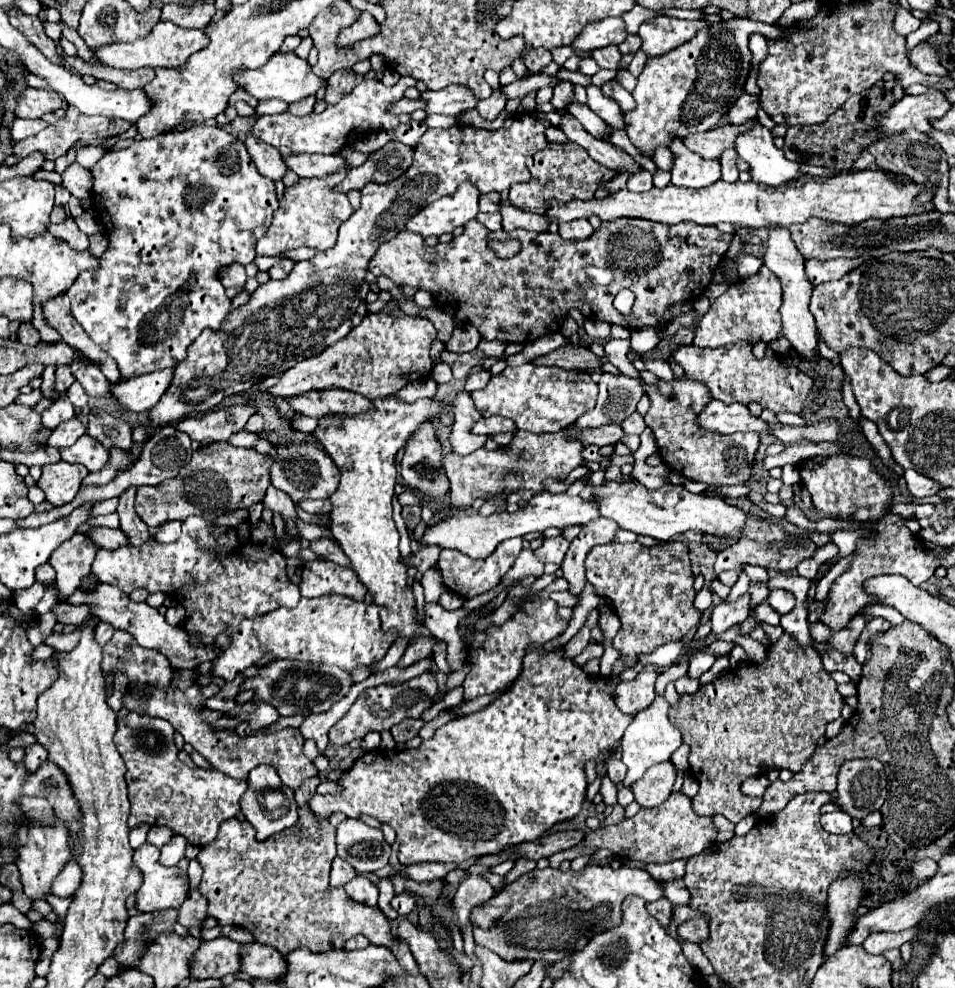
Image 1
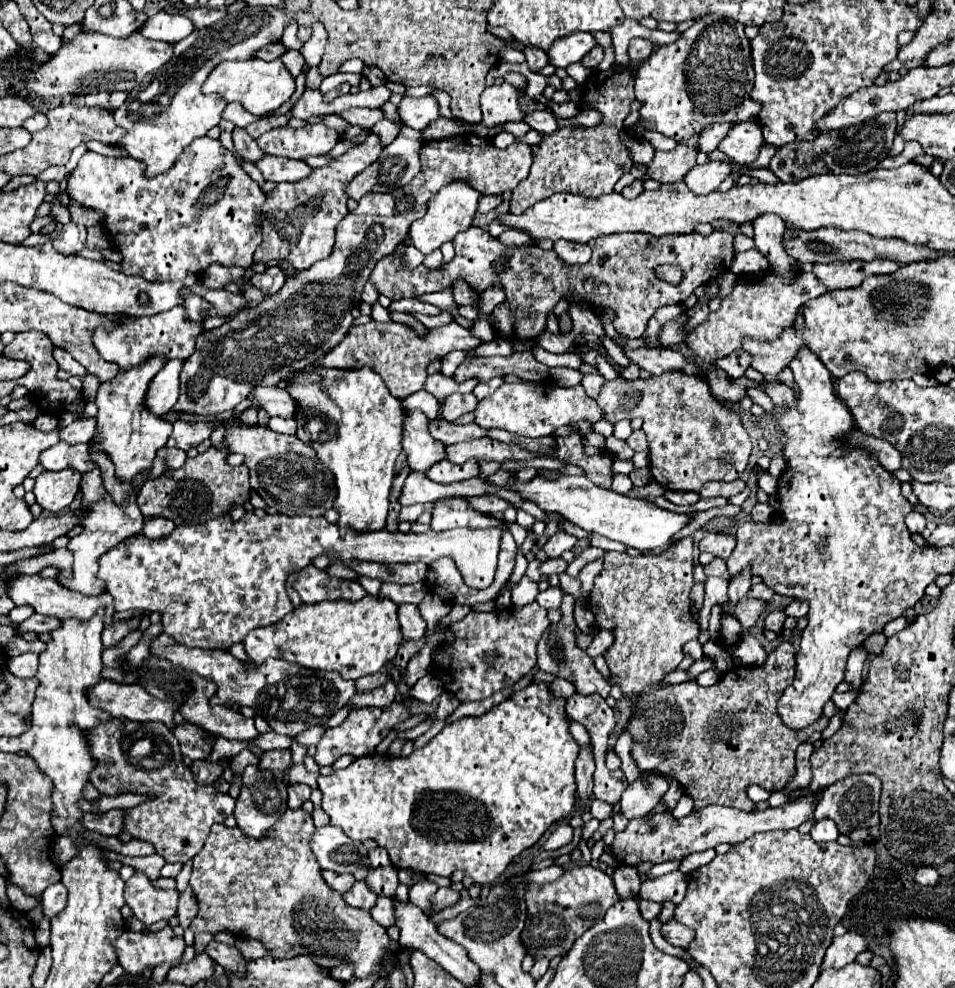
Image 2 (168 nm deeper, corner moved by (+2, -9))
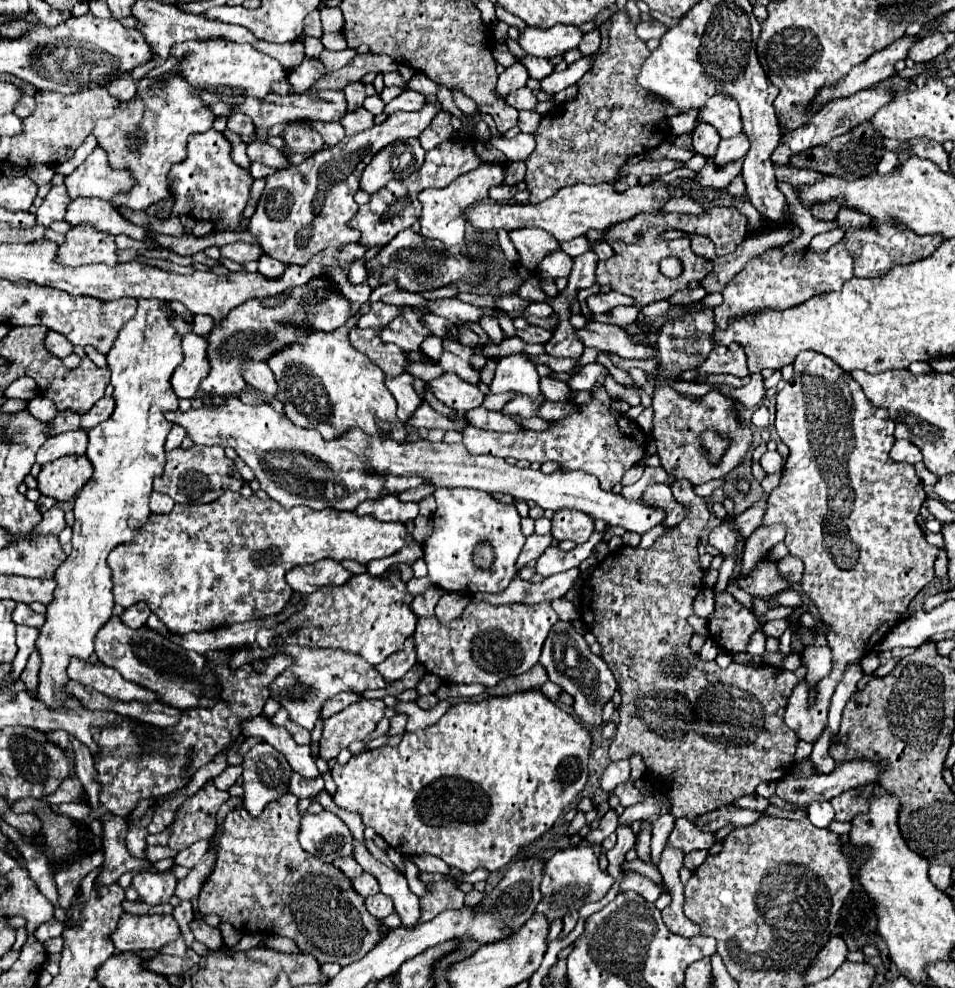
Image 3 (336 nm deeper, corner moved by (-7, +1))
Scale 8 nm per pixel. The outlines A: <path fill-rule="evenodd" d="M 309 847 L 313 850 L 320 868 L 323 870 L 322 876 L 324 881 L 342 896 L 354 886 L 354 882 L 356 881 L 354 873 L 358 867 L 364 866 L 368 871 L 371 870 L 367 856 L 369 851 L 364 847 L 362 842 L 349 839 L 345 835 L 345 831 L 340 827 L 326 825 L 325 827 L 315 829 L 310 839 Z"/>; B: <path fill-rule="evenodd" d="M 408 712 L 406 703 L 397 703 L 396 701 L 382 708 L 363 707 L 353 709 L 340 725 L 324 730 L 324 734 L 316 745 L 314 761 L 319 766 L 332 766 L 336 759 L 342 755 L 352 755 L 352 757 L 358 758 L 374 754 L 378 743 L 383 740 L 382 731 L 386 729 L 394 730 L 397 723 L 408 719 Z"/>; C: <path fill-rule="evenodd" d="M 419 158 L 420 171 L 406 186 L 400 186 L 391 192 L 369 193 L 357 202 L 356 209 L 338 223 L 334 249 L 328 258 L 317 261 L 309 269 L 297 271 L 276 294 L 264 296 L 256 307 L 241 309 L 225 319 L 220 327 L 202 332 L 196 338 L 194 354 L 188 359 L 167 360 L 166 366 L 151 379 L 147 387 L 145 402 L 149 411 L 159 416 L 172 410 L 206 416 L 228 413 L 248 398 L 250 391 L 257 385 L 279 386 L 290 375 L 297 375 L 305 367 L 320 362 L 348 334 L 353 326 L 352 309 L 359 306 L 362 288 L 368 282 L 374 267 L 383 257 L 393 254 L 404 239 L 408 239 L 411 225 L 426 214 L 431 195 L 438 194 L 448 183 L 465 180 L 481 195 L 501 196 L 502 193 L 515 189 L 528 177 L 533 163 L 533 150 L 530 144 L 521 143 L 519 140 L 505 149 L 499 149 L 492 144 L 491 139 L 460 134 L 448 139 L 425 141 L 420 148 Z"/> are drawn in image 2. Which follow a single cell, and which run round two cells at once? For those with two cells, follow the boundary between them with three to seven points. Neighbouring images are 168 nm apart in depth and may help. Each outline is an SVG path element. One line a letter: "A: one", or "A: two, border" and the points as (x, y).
A: two, border (323, 870), (331, 869), (342, 873), (351, 872), (353, 874)
B: one
C: two, border (185, 360), (179, 375), (179, 394), (173, 409)

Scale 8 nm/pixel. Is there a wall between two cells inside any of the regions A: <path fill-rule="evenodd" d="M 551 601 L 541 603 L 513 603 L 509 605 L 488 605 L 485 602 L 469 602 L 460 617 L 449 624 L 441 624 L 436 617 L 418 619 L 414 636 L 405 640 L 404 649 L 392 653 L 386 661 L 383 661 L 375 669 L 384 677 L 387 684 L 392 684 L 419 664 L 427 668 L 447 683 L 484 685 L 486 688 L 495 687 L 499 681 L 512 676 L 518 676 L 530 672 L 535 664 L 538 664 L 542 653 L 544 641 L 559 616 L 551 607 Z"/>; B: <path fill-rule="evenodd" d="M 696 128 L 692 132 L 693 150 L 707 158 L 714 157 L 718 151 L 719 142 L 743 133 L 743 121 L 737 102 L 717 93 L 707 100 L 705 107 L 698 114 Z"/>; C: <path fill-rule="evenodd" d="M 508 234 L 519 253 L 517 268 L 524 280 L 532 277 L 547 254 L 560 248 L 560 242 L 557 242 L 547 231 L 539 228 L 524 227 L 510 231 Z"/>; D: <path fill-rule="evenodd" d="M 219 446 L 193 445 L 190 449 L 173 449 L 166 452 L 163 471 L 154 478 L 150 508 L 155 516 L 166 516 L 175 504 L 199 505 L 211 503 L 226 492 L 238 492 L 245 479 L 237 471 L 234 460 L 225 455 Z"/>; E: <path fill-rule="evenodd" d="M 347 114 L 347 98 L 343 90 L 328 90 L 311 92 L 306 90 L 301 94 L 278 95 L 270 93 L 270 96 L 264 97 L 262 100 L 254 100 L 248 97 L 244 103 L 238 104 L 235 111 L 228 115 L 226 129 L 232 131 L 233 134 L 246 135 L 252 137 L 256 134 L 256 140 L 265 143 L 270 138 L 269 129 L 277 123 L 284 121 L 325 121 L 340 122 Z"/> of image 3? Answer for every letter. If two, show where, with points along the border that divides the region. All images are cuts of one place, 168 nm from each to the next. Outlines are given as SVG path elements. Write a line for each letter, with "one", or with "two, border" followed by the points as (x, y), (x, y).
A: two, border (414, 636), (413, 642), (418, 663)
B: two, border (697, 122), (704, 121), (709, 123), (722, 139)
C: one
D: two, border (154, 491), (163, 492), (176, 503)
E: two, border (235, 111), (243, 112), (251, 119), (256, 133)

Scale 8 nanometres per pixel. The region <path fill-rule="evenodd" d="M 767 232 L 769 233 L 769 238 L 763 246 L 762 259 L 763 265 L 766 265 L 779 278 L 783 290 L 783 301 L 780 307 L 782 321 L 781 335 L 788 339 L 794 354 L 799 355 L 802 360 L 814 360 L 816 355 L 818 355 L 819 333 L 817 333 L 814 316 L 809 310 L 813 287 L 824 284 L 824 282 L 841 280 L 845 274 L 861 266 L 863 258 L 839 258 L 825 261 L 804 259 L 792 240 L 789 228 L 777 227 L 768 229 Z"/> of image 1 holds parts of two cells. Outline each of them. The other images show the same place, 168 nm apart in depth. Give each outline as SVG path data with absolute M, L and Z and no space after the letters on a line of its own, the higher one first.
M789 228L768 229L768 241L763 246L763 265L776 275L780 280L783 290L783 301L780 307L782 321L781 335L788 339L794 354L801 359L814 360L818 355L818 335L813 314L810 313L809 305L812 297L813 286L806 277L805 259L797 250L792 240Z
M839 258L825 261L805 259L806 277L808 277L812 286L815 287L819 286L819 284L824 284L824 282L841 280L845 274L855 270L861 264L863 264L863 258Z

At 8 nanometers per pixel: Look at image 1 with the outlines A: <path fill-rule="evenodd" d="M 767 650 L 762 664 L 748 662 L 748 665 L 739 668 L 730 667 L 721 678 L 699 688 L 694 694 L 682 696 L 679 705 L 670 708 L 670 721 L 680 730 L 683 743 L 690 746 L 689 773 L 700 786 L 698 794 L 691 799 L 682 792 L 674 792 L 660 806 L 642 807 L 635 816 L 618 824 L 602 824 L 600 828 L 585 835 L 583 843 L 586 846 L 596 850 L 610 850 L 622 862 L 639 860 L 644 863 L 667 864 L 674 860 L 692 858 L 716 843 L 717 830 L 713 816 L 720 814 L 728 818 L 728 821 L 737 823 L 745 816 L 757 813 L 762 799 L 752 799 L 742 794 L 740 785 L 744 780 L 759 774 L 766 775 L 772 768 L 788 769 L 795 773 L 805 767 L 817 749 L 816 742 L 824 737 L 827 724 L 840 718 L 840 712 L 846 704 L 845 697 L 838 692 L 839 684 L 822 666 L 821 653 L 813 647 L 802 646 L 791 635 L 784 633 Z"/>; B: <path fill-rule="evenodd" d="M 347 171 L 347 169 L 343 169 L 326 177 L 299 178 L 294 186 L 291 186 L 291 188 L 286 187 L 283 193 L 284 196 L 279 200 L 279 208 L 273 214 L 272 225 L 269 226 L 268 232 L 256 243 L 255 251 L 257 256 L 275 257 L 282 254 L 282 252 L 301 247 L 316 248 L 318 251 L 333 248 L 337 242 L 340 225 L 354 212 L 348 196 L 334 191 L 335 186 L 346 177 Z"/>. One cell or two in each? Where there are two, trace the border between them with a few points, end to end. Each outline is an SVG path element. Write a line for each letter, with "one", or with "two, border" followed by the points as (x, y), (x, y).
A: two, border (691, 799), (691, 807), (698, 814), (711, 817)
B: one

